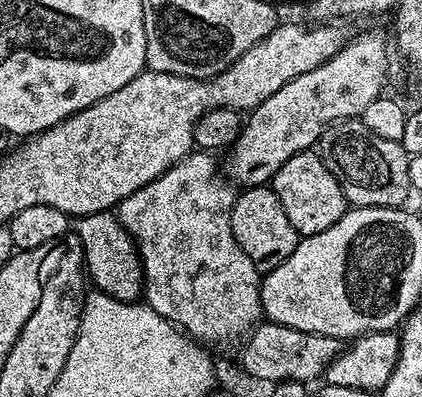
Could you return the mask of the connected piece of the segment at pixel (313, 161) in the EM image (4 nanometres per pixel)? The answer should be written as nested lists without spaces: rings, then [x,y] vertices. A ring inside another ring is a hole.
[[[315,151],[293,155],[293,159],[289,159],[281,171],[277,171],[269,184],[277,199],[281,199],[281,207],[285,207],[285,215],[289,215],[289,223],[293,223],[300,238],[317,235],[333,227],[333,223],[337,223],[337,219],[341,219],[341,215],[349,208],[347,196],[343,194],[339,181],[333,179],[329,167],[321,163],[318,152]]]

